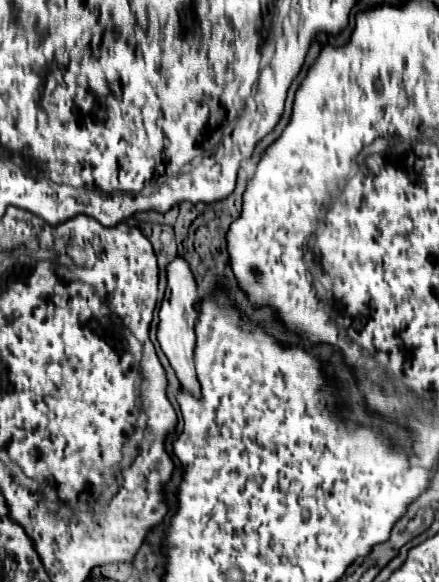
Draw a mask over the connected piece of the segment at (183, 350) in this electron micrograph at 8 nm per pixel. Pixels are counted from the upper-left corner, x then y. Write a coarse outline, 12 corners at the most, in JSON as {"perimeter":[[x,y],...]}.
{"perimeter":[[188,264],[166,266],[158,342],[180,384],[200,396],[192,364],[200,302]]}

